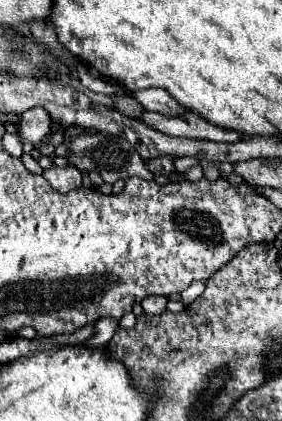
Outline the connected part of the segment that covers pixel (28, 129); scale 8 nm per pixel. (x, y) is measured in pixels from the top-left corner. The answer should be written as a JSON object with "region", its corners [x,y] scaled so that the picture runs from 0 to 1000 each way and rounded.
{"region":[[[135,254],[99,259],[71,273],[71,292],[57,297],[57,306],[78,340],[128,344],[177,311],[177,273]]]}

